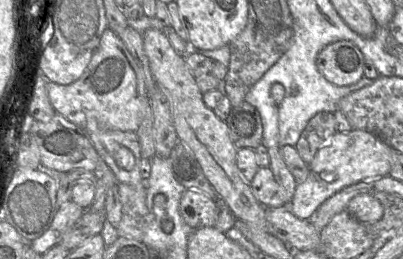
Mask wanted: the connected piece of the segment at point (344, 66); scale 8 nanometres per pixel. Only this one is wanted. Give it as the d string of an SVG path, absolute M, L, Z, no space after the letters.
M341 40L326 45L316 58L316 66L327 81L336 86L349 86L363 78L366 64L360 49L351 41Z

